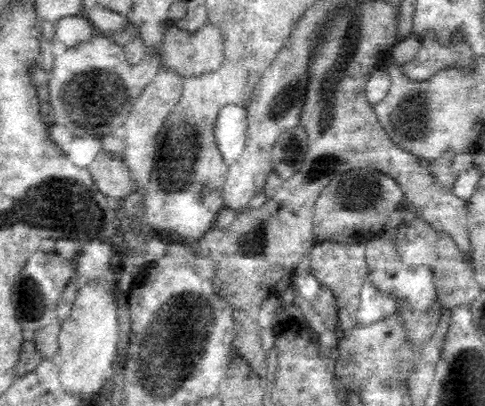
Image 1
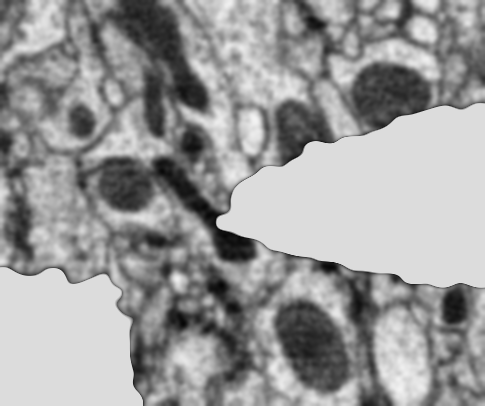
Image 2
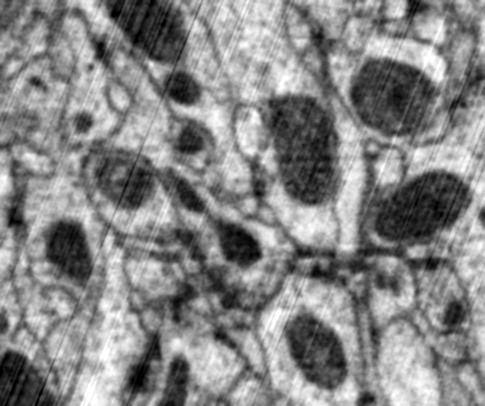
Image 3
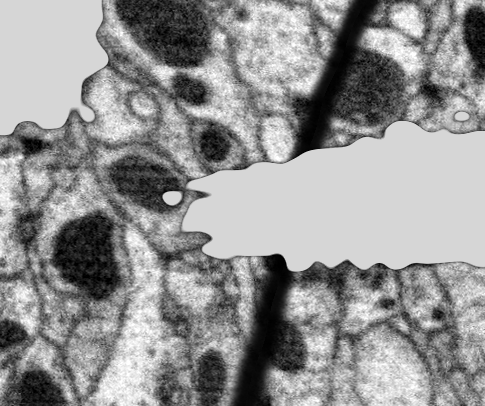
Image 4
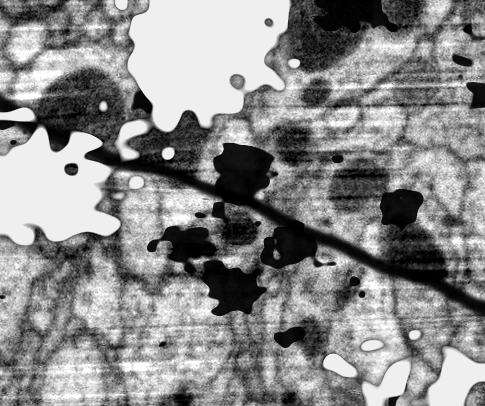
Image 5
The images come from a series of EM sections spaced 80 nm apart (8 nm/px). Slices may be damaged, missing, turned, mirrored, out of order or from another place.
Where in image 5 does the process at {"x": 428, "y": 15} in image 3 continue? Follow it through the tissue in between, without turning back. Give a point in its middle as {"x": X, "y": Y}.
{"x": 25, "y": 37}

